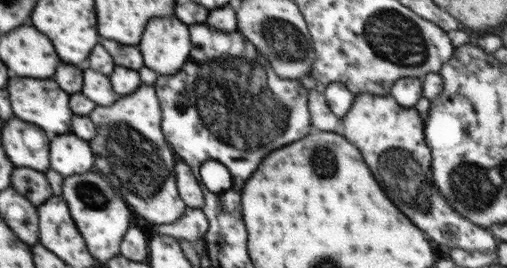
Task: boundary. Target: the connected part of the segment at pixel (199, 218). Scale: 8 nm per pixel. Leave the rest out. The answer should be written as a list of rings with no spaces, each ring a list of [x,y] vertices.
[[[187,206],[183,213],[174,223],[154,227],[153,233],[169,235],[176,239],[186,239],[193,245],[198,239],[203,239],[209,226],[206,215],[204,215],[201,209],[193,209]]]

